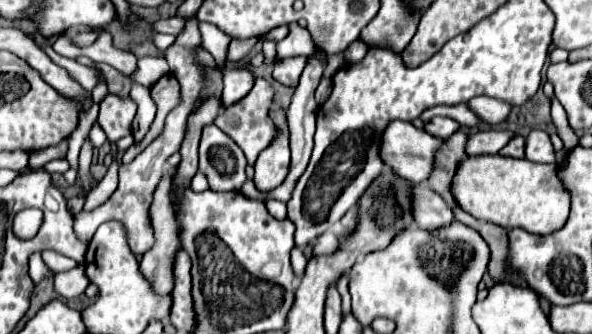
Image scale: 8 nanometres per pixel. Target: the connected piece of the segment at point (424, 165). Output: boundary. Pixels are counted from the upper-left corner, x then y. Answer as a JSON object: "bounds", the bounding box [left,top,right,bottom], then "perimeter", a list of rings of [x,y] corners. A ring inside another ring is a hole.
{"bounds":[382,121,444,185],"perimeter":[[[392,121],[382,137],[382,159],[386,165],[390,165],[396,171],[396,175],[418,185],[426,181],[428,175],[432,173],[436,151],[440,151],[442,143],[444,139],[436,139],[434,135],[428,135],[428,131],[418,129],[408,121]]]}

